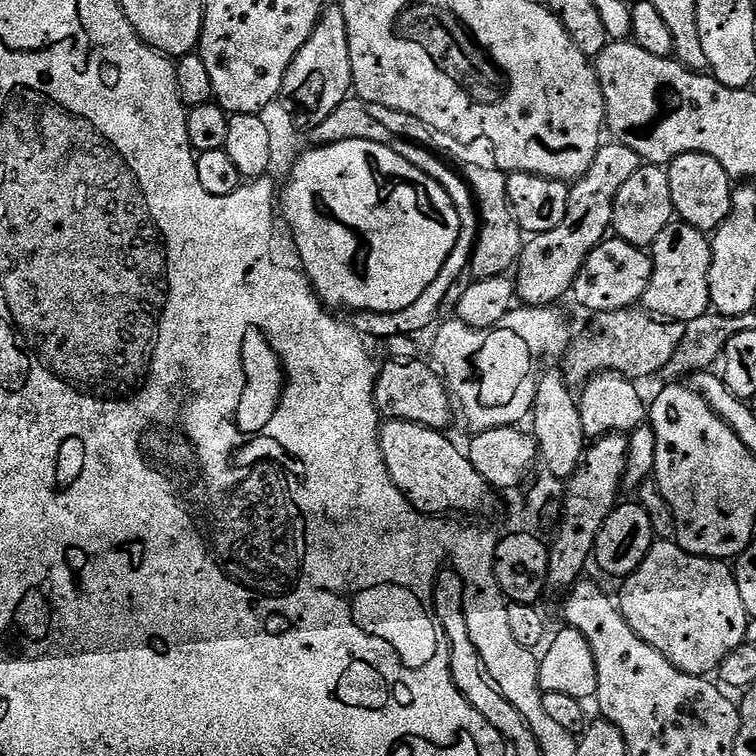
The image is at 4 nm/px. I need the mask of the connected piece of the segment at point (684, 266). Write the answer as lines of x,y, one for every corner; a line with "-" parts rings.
673,219
650,245
652,278
642,304
651,315
669,322
687,322
702,318
709,310
712,242
705,233
685,220

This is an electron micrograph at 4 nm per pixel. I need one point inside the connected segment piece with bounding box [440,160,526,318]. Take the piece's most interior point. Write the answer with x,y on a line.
500,243

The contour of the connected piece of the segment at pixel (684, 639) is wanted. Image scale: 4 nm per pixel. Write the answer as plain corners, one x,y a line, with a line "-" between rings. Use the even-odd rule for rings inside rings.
656,542
646,554
642,566
630,573
623,584
624,589
618,595
620,613
634,634
654,646
654,650
658,650
675,668
686,674
707,677
715,673
720,663
747,641
750,617
746,602
742,602
742,593
738,590
731,563
712,560
709,556
695,556
682,550
675,542

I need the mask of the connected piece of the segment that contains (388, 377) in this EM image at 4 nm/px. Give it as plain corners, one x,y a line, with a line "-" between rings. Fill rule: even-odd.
424,358
389,359
387,363
385,368
381,367
377,371
376,386
372,390
377,413
384,418
418,422
427,428
448,430
452,424
454,400
444,376
431,363
428,365

